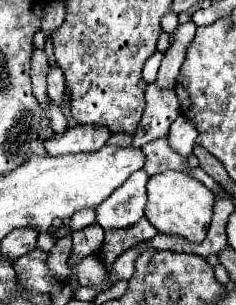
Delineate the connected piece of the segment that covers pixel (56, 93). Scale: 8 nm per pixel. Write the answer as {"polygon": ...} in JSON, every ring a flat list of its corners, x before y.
{"polygon":[[57,66,49,68,49,76,47,76,47,94,51,98,51,102,55,106,63,106,65,104,65,76]]}

